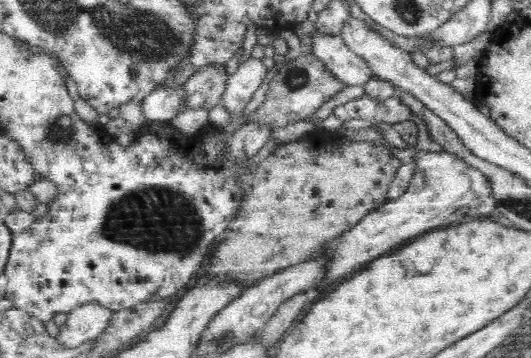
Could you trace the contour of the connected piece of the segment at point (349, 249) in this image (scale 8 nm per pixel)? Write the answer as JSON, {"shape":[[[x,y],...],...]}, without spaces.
{"shape":[[[447,150],[417,152],[414,157],[415,174],[403,195],[369,212],[356,228],[326,244],[325,247],[335,252],[335,259],[327,272],[325,286],[352,272],[354,268],[388,254],[396,244],[402,244],[431,229],[474,220],[479,215],[496,216],[497,202],[491,180],[481,168],[464,160],[461,154]]]}

